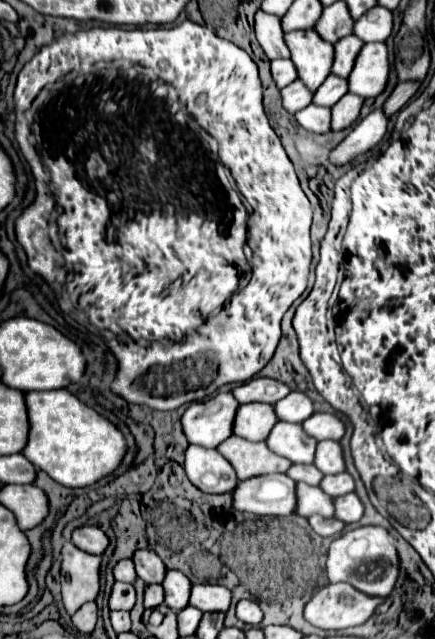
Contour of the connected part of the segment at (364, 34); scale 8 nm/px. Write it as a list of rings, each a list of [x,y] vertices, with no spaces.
[[[376,6],[356,20],[354,34],[366,42],[384,42],[394,28],[392,10],[384,6]]]

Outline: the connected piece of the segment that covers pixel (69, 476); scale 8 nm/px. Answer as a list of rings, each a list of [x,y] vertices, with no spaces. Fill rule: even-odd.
[[[68,390],[28,392],[26,406],[30,416],[30,440],[22,454],[56,482],[68,488],[92,486],[122,464],[128,452],[124,434],[116,428],[116,424],[80,402]]]

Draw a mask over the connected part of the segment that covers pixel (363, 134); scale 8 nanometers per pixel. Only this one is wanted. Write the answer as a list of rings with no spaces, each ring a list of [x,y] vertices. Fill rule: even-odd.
[[[376,108],[362,122],[354,126],[354,130],[338,148],[332,150],[330,162],[340,164],[340,166],[350,164],[352,158],[374,148],[384,138],[386,128],[388,128],[388,116],[384,114],[384,108]]]

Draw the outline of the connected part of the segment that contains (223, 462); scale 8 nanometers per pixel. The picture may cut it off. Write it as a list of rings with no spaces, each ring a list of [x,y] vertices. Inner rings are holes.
[[[188,446],[186,474],[196,488],[208,494],[232,492],[240,482],[232,464],[216,448],[208,450],[202,446]]]

